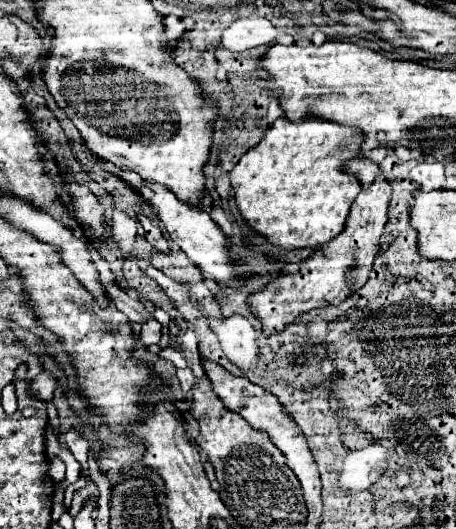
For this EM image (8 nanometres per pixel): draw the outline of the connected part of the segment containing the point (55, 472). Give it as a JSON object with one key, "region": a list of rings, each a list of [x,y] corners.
{"region":[[[52,458],[50,460],[50,476],[54,482],[62,482],[64,480],[64,462],[60,458]]]}

